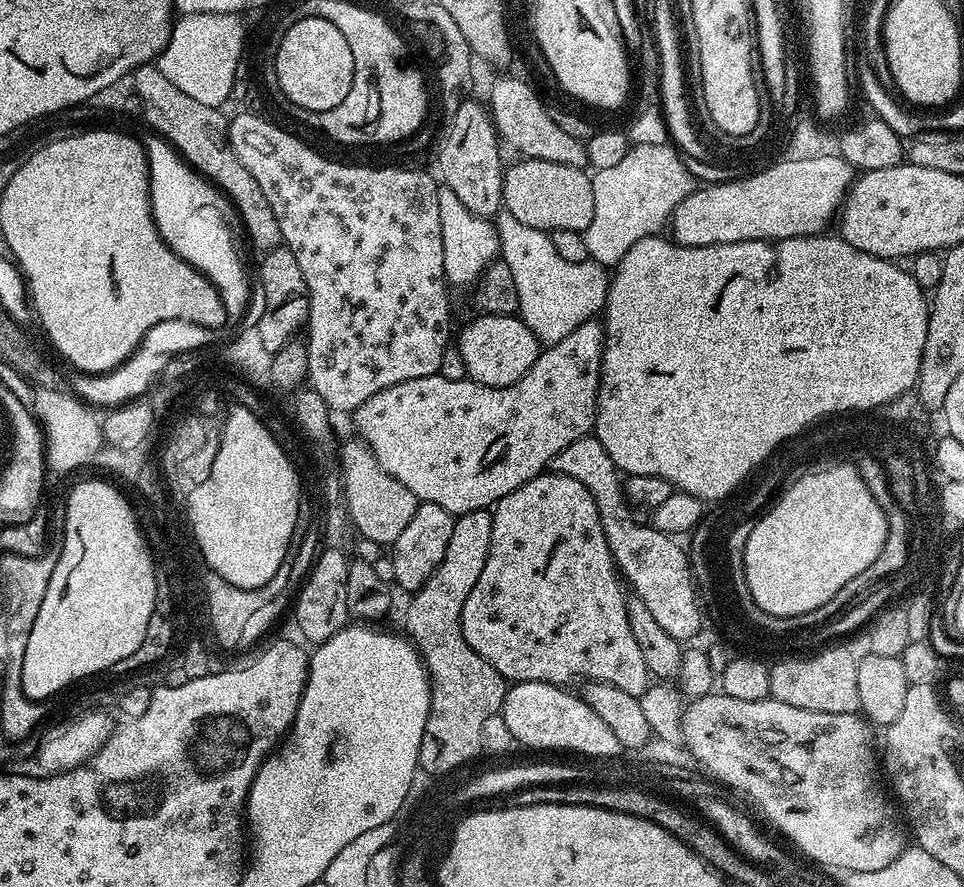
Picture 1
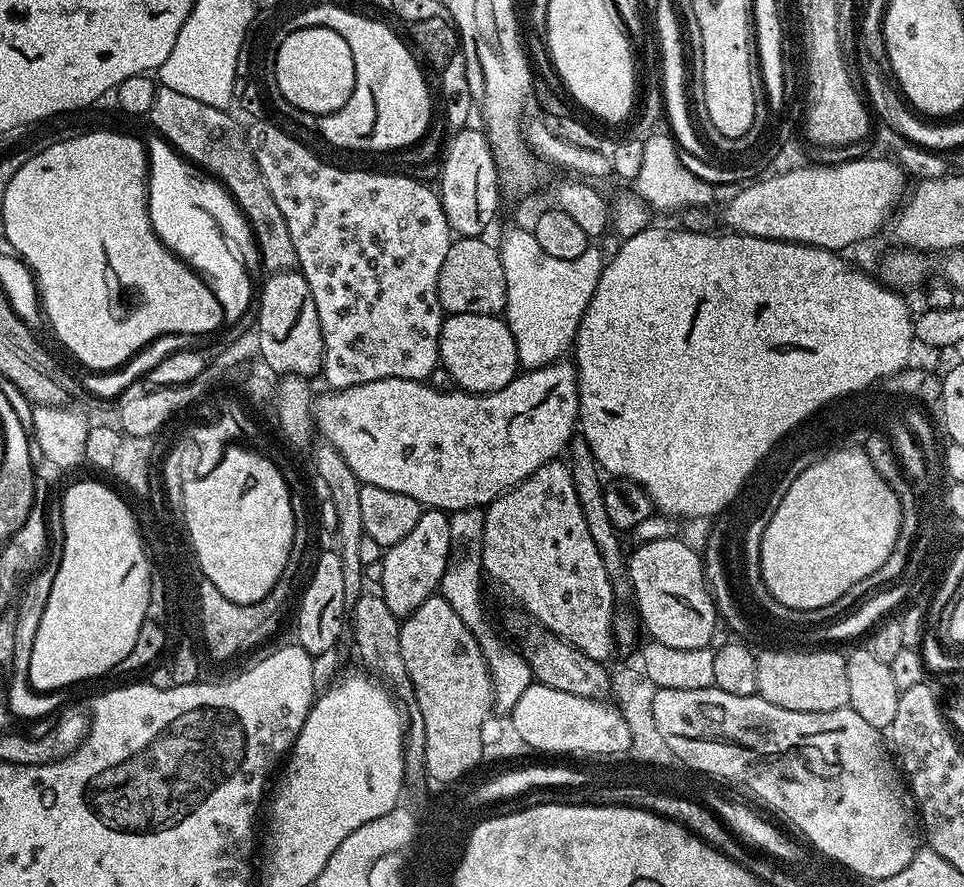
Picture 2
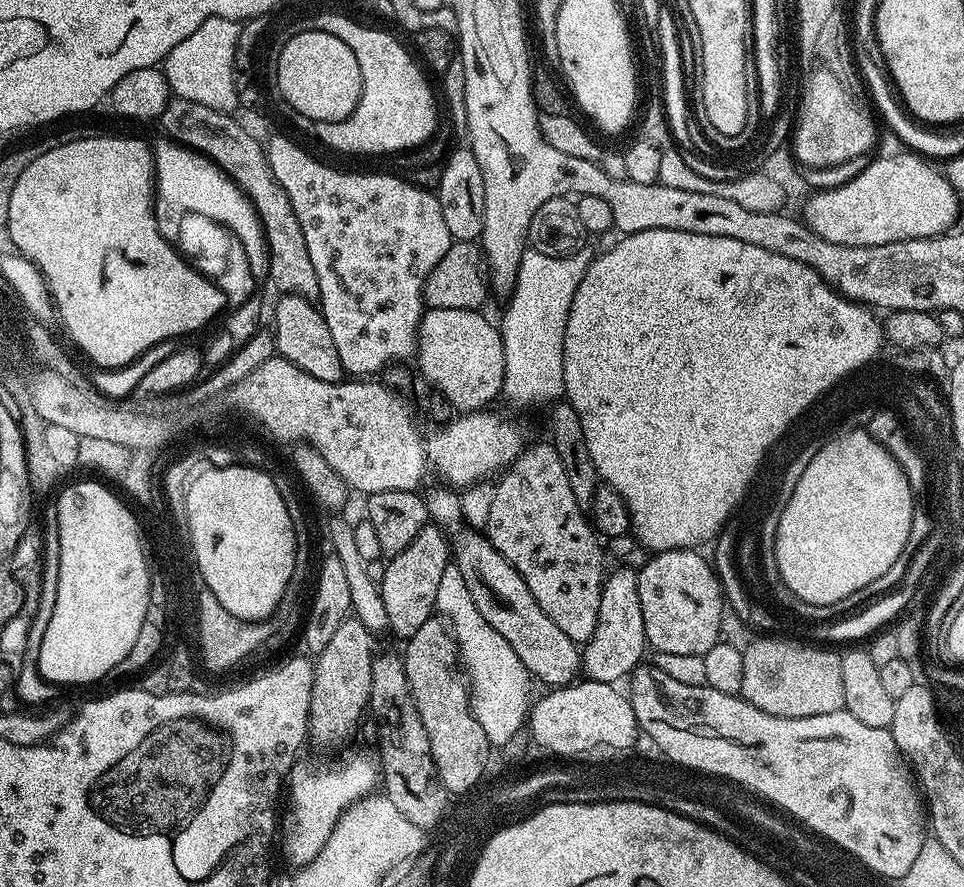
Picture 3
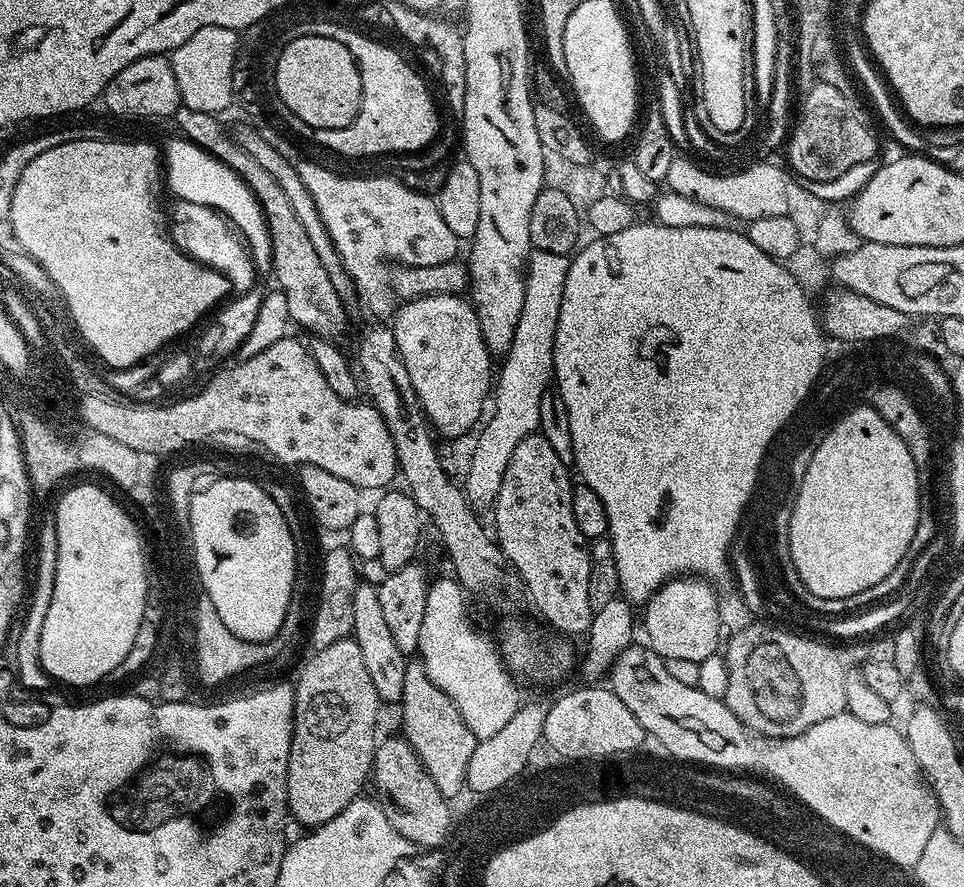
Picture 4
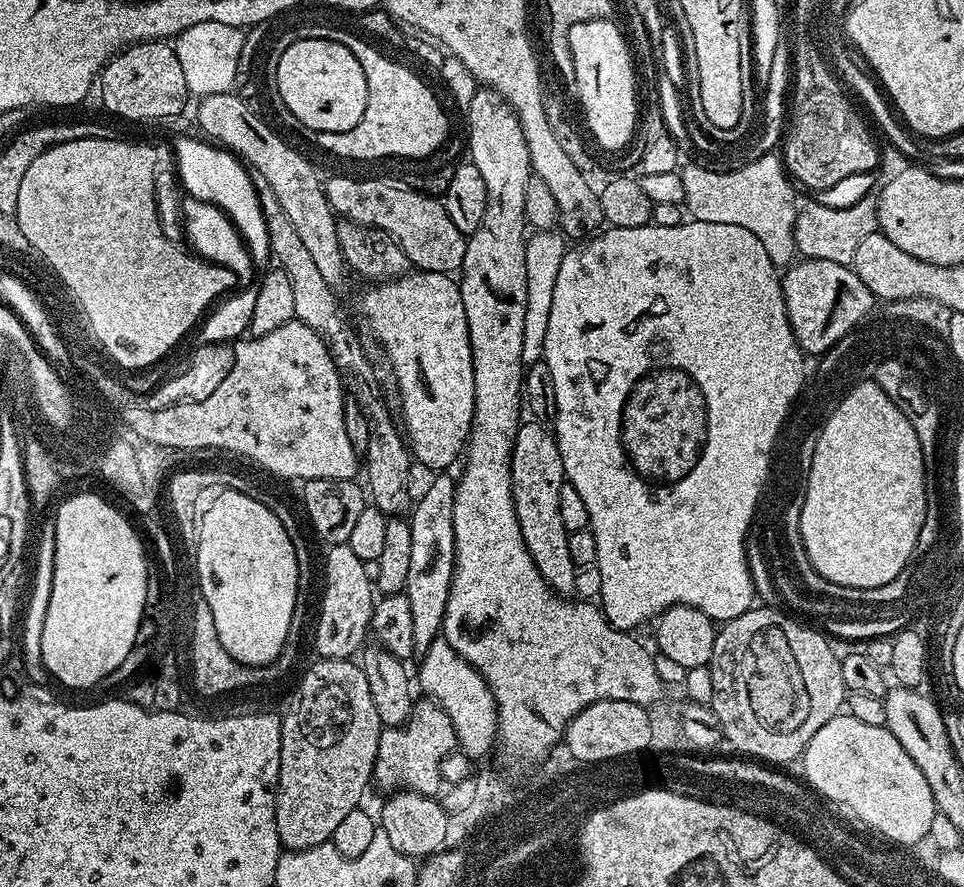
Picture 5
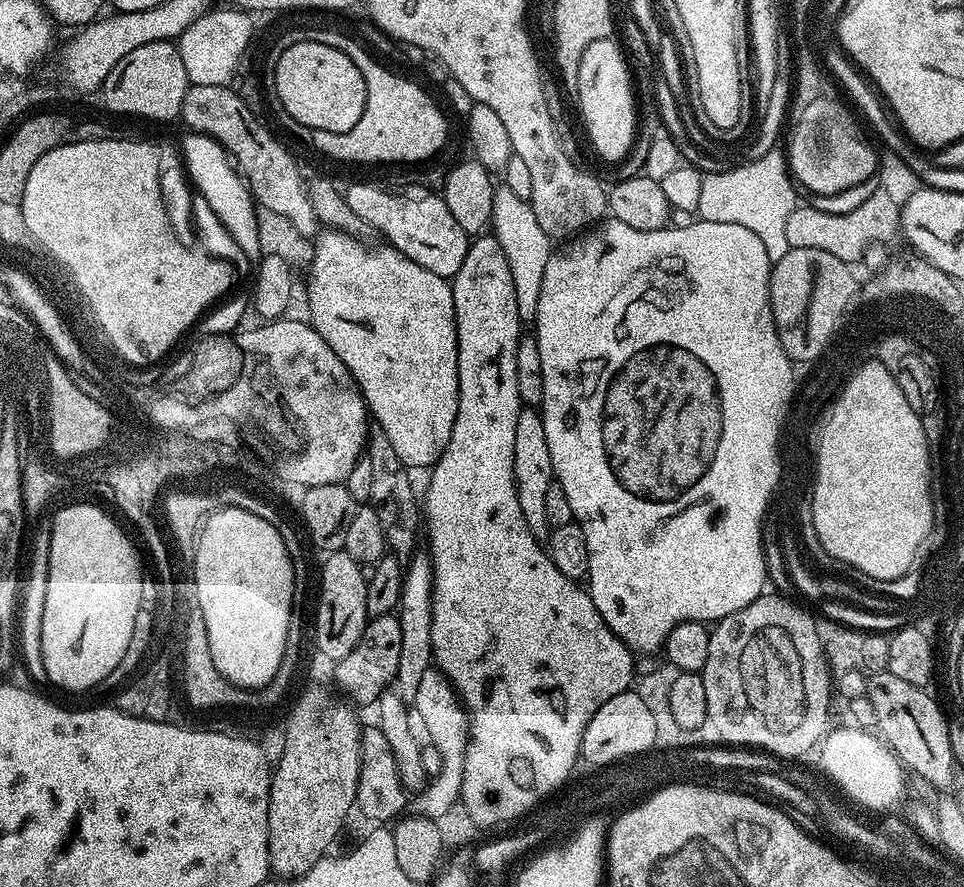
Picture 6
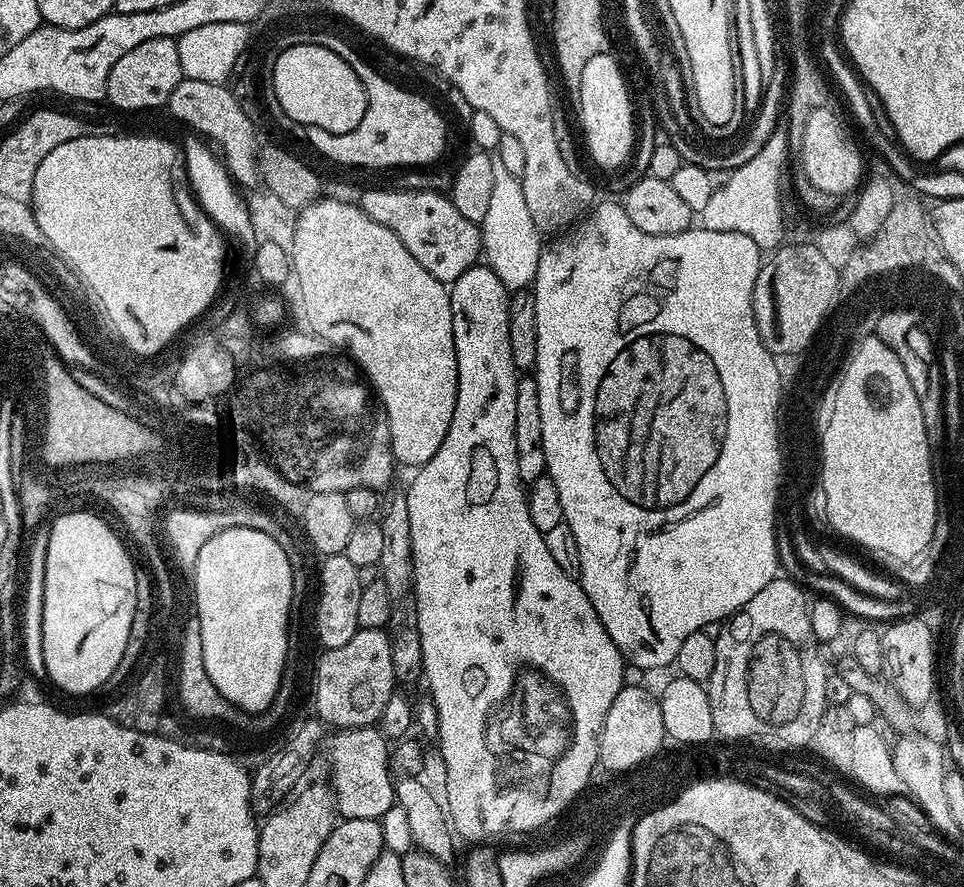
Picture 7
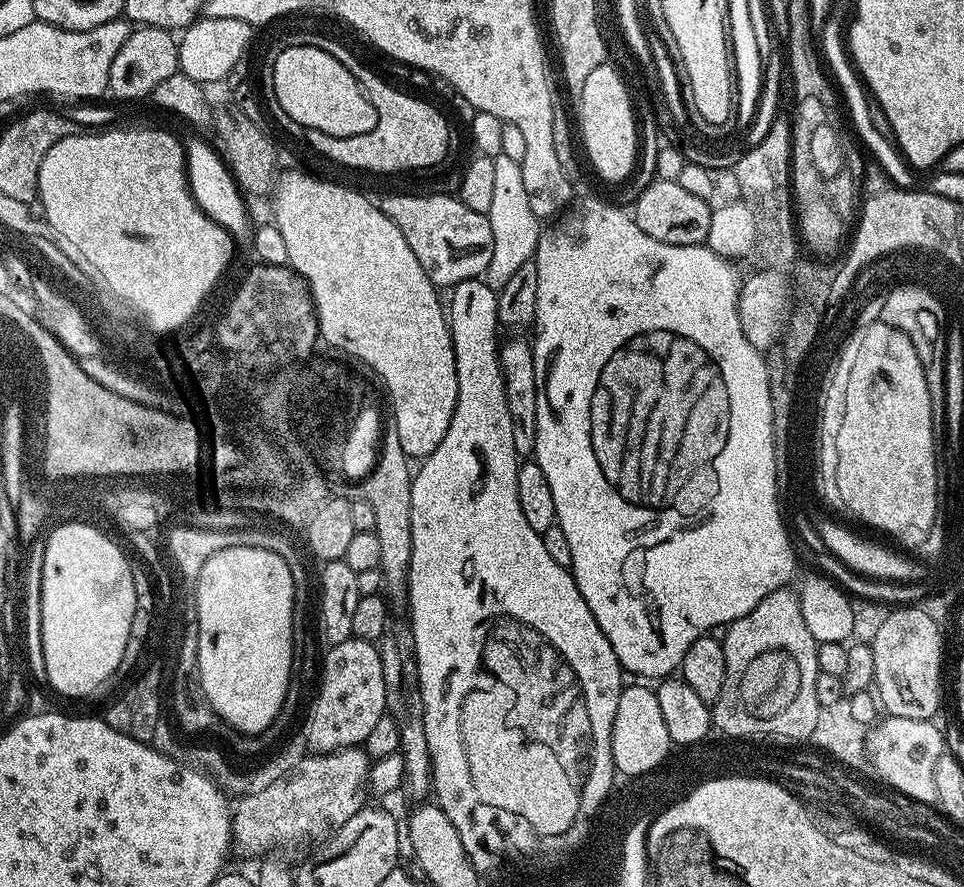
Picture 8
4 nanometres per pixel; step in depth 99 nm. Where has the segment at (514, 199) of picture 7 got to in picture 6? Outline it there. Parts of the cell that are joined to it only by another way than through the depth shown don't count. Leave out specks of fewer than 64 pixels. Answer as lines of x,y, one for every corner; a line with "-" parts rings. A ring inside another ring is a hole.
503,186
497,187
494,194
494,210
492,211
491,231
496,241
502,246
506,254
506,262
510,262
510,274
514,274
514,294
518,298
518,314
521,321
532,322
536,319
536,307
538,306
538,294
542,294
542,276
546,274
546,262
550,262
554,251
554,241
551,236
538,226
538,218
534,218
534,210
531,203
518,198
511,190

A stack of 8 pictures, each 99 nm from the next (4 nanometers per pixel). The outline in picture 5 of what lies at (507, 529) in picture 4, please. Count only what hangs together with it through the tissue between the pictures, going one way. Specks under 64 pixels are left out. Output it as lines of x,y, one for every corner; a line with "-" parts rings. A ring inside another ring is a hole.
525,419
512,447
512,498
518,526
538,574
554,591
572,594
578,569
570,558
568,531
562,526
562,513
558,510
558,494
562,494
565,482
555,435
539,420

